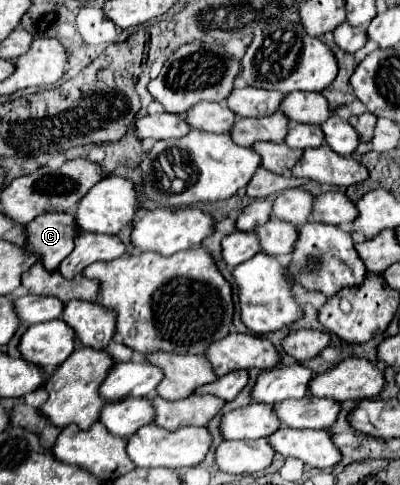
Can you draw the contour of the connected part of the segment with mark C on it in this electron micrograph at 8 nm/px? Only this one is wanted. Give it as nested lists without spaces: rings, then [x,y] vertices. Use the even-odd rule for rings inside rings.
[[[53,212],[41,214],[25,226],[25,250],[37,256],[47,270],[57,270],[57,266],[73,250],[73,238],[77,236],[77,226],[71,214]]]

